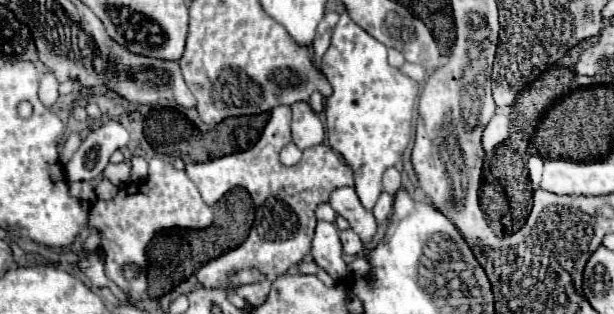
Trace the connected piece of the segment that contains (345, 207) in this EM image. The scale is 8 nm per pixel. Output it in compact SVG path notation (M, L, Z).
M334 188L332 194L330 194L330 206L340 214L344 216L348 222L350 222L350 228L360 236L362 244L368 246L370 240L374 238L376 234L376 220L374 220L374 214L372 210L366 210L360 200L356 198L356 192L354 188Z

